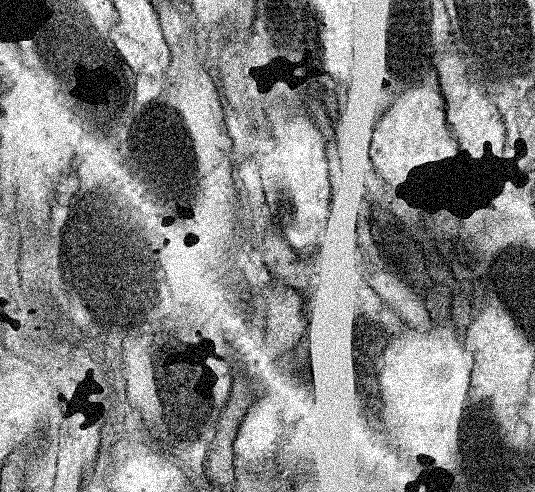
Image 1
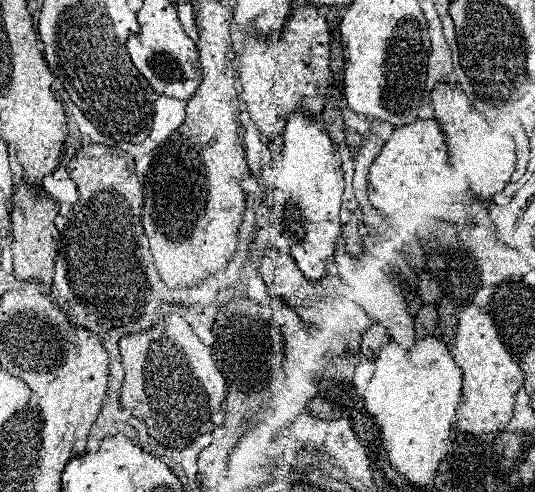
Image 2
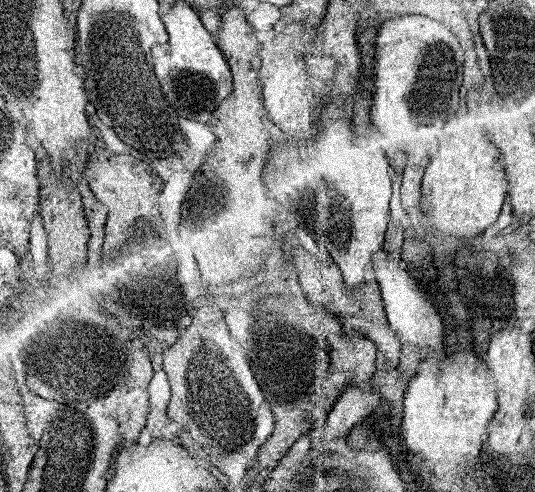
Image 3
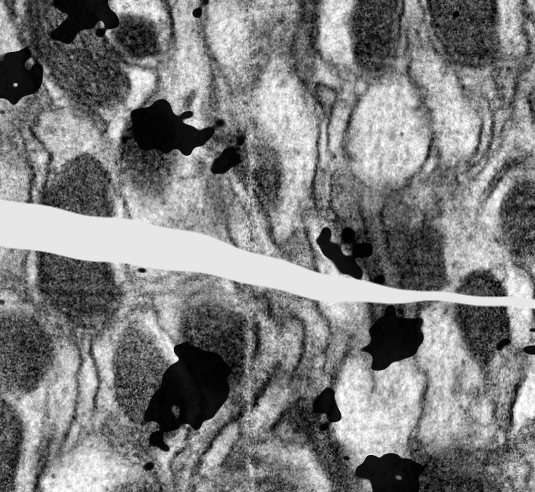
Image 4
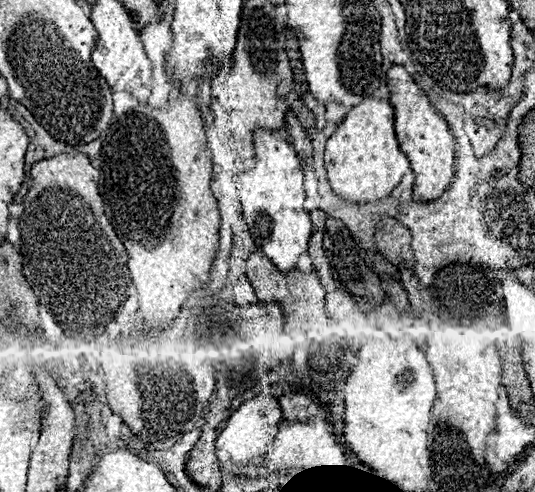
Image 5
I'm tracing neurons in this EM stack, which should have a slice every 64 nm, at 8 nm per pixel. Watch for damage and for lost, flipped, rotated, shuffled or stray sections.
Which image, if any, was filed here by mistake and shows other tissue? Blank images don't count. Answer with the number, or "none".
none

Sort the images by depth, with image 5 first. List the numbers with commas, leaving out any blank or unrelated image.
5, 1, 2, 4, 3

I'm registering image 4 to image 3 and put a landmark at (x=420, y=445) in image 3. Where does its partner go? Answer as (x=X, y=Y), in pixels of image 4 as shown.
(x=349, y=437)

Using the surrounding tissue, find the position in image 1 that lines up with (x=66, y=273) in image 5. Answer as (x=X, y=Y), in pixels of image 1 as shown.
(x=103, y=276)

